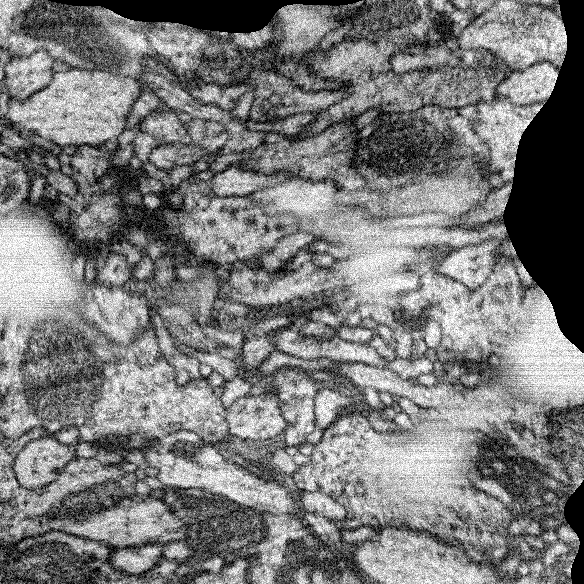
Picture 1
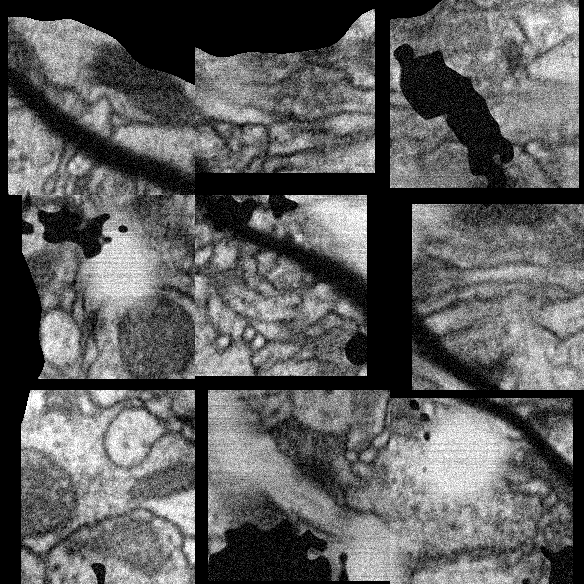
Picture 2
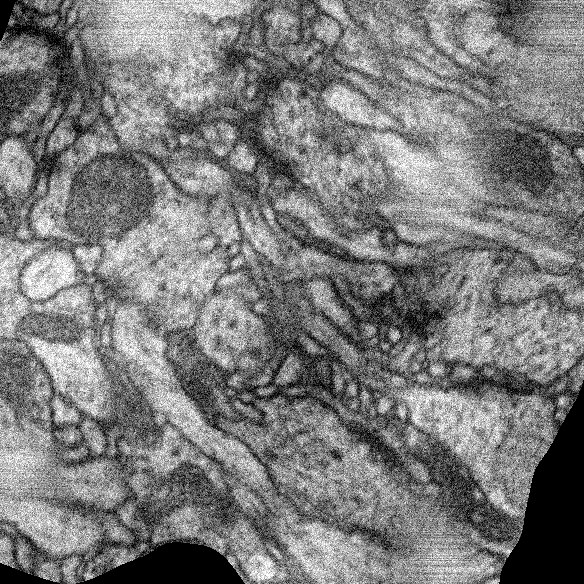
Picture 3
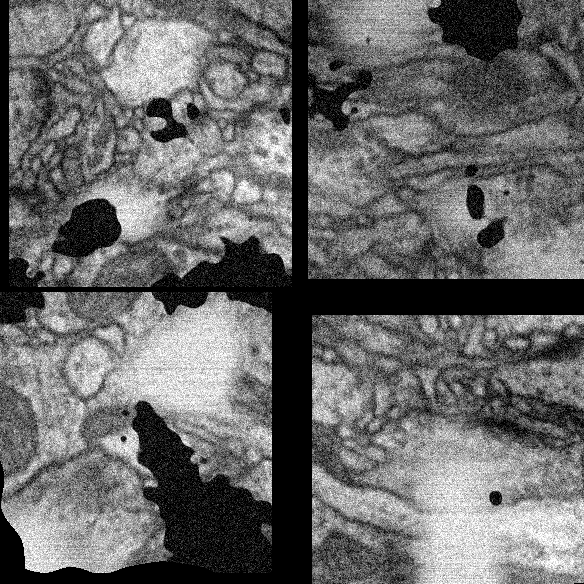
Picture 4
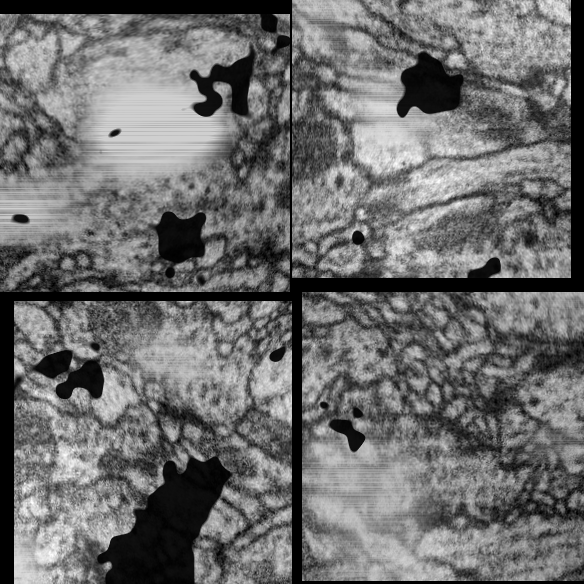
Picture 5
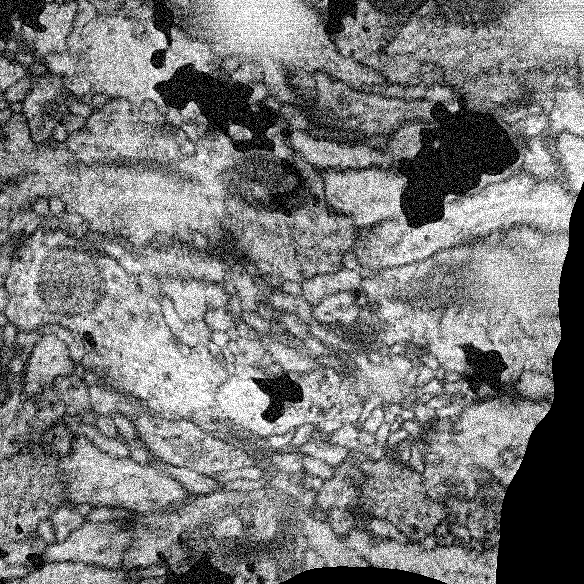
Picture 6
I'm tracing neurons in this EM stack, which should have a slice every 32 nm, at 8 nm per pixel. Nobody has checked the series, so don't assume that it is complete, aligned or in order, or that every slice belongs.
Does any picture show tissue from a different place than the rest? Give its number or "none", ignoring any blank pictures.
none

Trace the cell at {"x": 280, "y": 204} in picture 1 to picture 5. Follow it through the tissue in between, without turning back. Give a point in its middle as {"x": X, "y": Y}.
{"x": 390, "y": 151}

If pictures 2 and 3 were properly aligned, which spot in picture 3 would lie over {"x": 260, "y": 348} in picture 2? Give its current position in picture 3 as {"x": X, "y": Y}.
{"x": 232, "y": 271}

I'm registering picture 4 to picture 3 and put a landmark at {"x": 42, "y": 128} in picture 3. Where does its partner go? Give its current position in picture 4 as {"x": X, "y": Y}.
{"x": 43, "y": 263}

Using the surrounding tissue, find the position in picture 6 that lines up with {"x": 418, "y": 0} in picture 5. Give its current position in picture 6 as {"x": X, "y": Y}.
{"x": 399, "y": 38}

